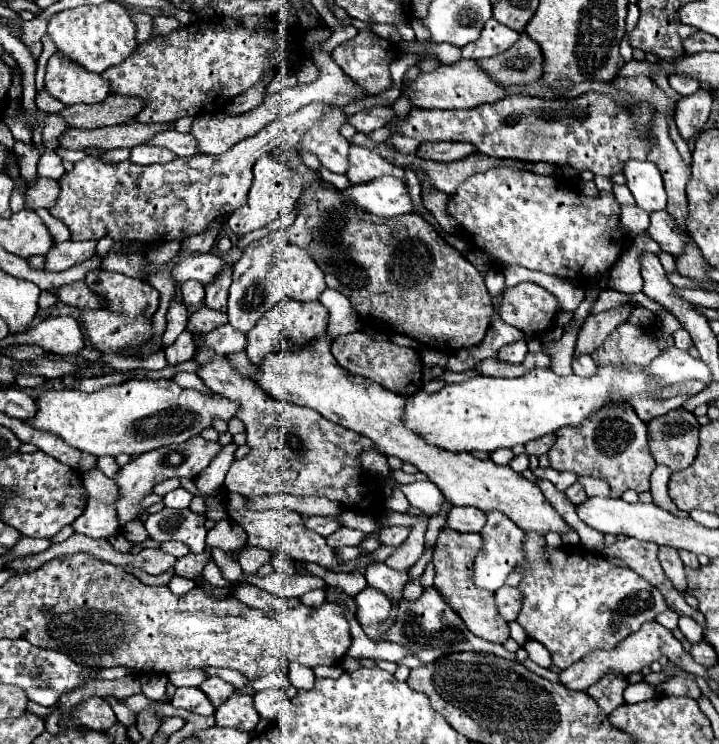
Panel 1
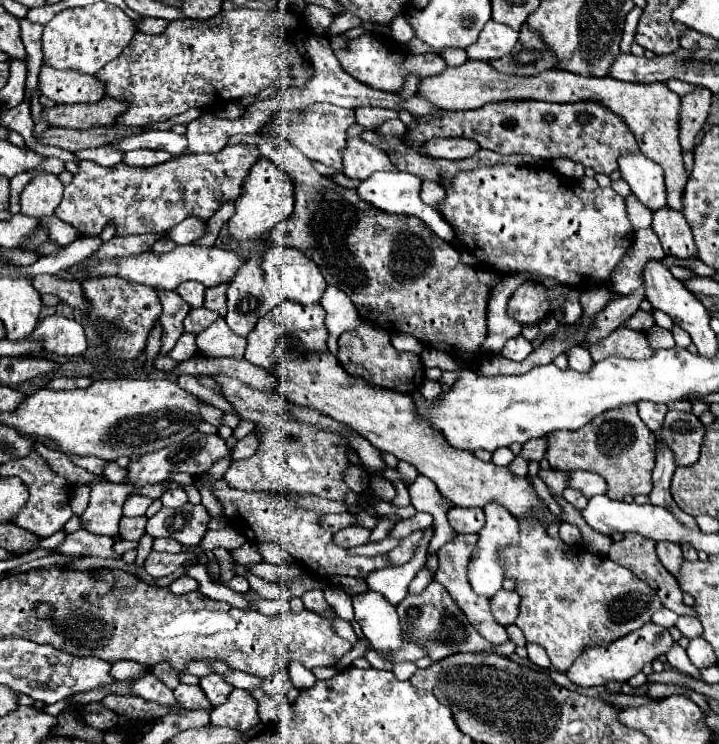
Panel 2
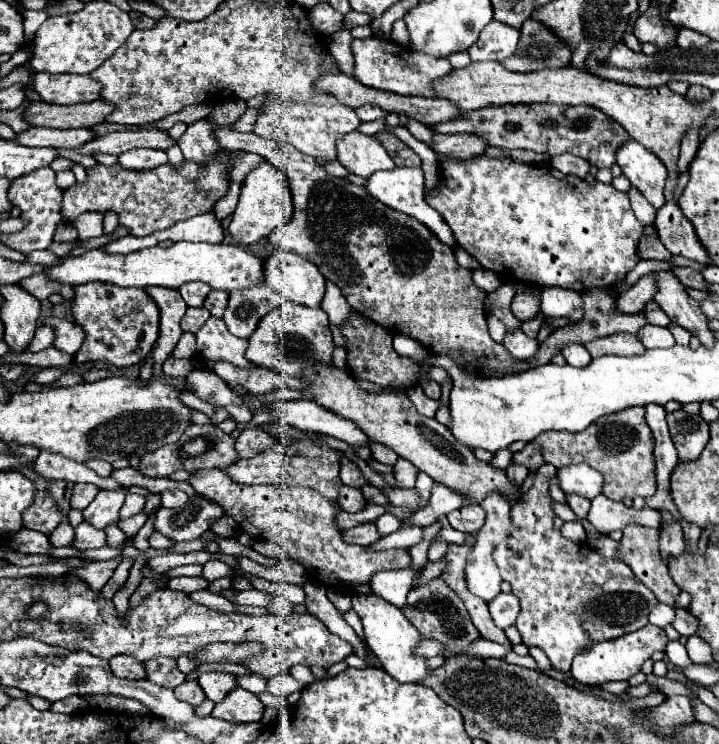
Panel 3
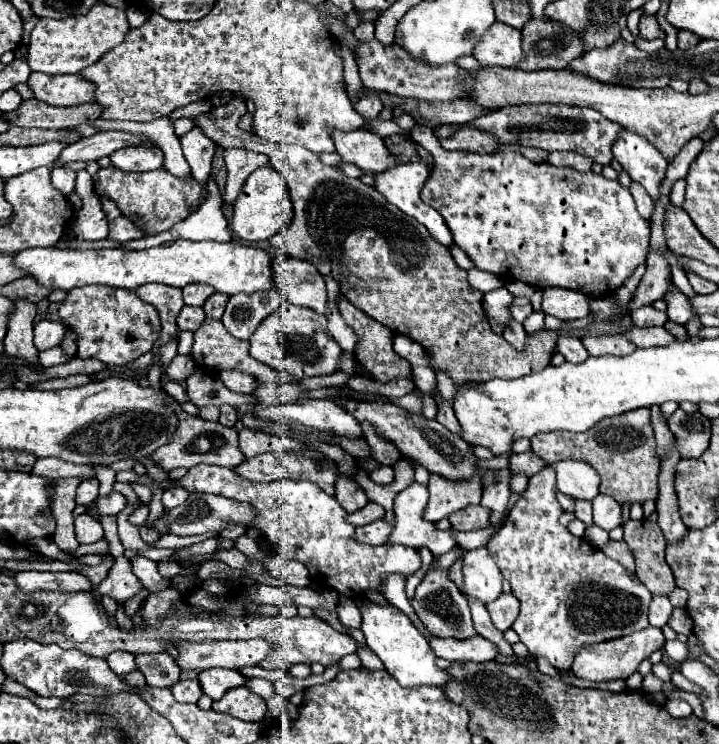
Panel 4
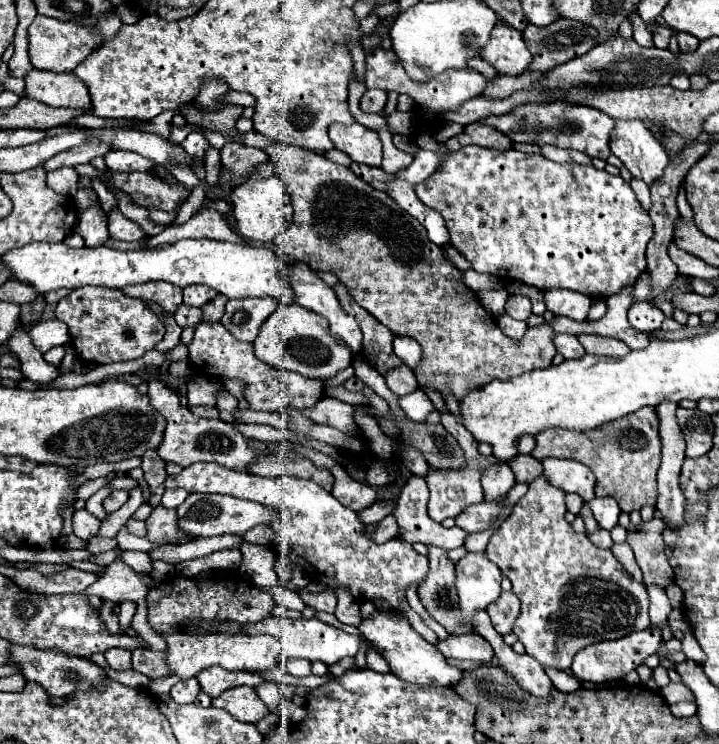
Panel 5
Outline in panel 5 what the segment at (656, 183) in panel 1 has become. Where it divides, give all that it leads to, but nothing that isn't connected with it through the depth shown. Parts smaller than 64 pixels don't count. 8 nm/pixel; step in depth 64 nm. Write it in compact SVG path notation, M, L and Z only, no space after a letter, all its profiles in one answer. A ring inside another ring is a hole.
M614 118L614 122L616 126L610 134L612 154L622 160L634 178L642 178L646 184L658 180L670 162L660 142L640 120Z

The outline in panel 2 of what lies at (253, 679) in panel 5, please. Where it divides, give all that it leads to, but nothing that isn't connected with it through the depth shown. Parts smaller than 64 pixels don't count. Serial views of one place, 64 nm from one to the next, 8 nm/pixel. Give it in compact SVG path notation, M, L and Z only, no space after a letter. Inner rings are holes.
M208 674L208 676L200 678L200 688L204 690L204 694L212 702L212 706L224 704L226 698L228 698L228 694L234 690L234 686L228 684L224 680L224 676L220 676L220 674Z

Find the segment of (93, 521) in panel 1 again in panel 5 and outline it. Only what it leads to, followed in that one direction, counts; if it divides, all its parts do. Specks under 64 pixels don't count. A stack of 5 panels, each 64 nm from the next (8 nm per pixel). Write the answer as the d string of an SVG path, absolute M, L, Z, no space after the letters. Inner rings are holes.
M114 490L114 492L110 492L110 496L104 500L104 510L106 510L106 512L114 512L114 510L118 510L126 500L128 500L128 492L126 492L126 490Z

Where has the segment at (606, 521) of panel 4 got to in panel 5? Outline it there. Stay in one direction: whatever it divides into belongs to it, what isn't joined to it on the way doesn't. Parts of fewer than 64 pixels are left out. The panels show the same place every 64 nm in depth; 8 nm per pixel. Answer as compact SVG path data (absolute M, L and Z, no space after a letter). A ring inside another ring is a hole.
M592 498L588 502L590 510L594 512L594 518L598 520L598 524L604 530L612 530L618 524L618 516L620 516L620 508L616 504L616 500L612 498Z

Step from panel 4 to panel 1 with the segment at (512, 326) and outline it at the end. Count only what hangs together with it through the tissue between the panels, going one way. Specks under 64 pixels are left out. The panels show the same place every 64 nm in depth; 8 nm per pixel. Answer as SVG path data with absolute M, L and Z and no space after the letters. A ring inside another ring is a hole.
M518 340L518 342L512 342L512 344L506 344L500 352L498 352L498 360L504 360L504 362L514 362L514 364L520 364L524 360L524 356L528 354L528 346L526 346L526 340Z

